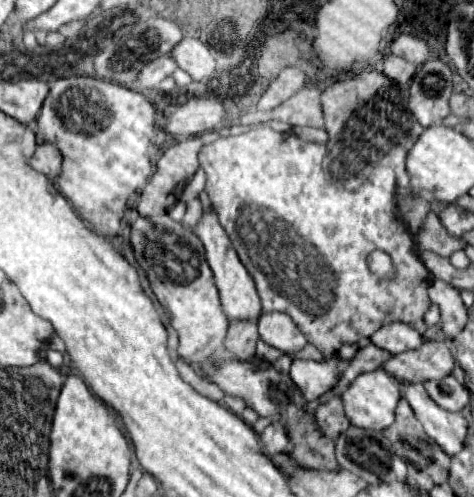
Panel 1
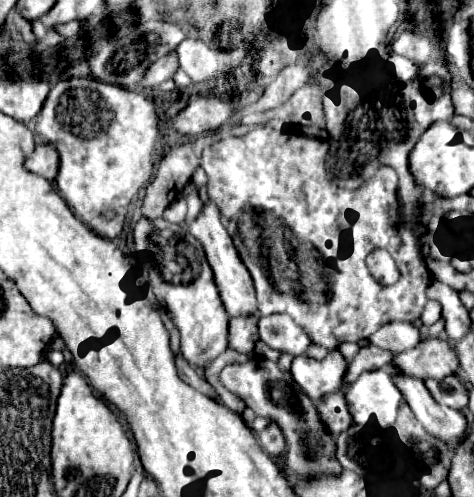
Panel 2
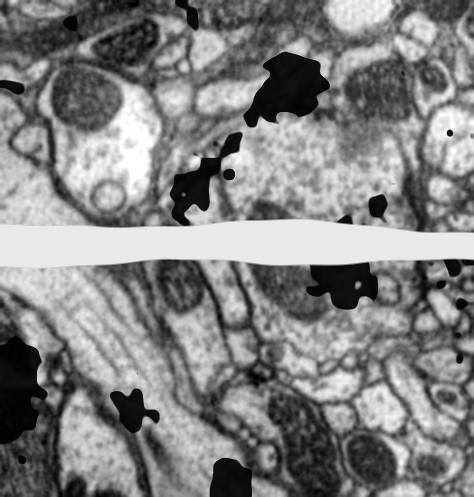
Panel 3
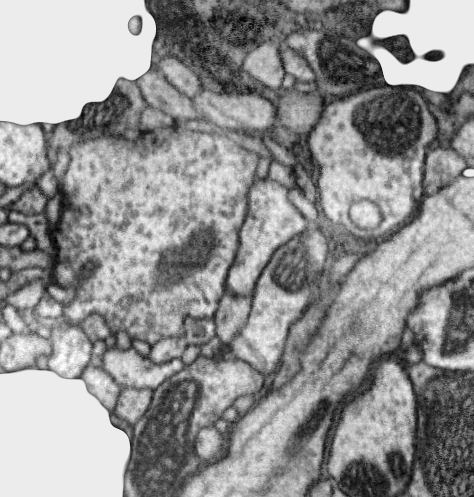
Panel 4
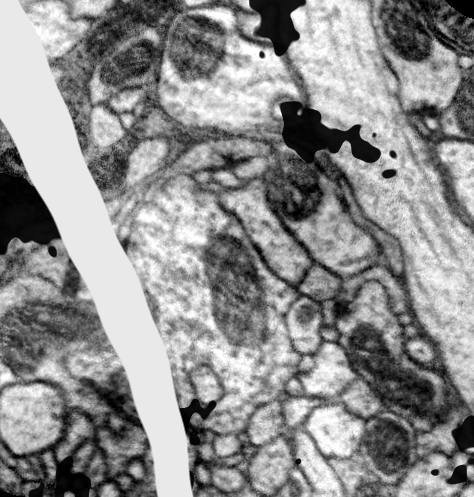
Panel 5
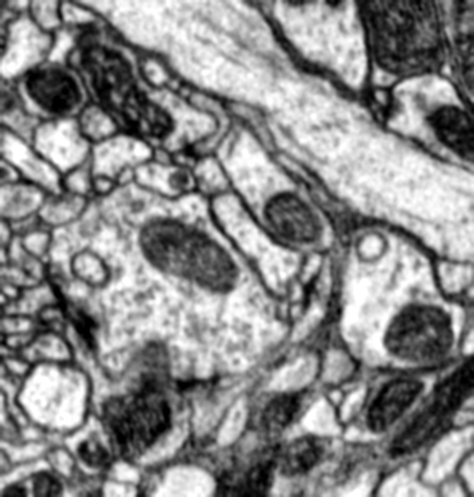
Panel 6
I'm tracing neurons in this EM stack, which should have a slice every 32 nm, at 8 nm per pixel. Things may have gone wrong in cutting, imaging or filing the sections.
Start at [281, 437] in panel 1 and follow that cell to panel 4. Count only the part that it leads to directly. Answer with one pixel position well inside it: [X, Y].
[208, 443]

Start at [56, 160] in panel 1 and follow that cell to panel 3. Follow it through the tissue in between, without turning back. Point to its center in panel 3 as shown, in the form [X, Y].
[34, 140]

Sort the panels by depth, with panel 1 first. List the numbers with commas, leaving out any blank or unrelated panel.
1, 2, 5, 6, 3, 4

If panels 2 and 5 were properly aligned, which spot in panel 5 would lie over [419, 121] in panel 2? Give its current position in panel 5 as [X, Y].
[11, 373]

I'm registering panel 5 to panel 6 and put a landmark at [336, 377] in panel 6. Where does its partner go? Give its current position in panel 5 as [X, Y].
[144, 123]

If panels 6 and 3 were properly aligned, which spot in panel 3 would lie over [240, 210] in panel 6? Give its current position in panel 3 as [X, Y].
[224, 309]

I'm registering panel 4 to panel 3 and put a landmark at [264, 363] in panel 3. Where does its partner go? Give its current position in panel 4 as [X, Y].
[209, 340]

